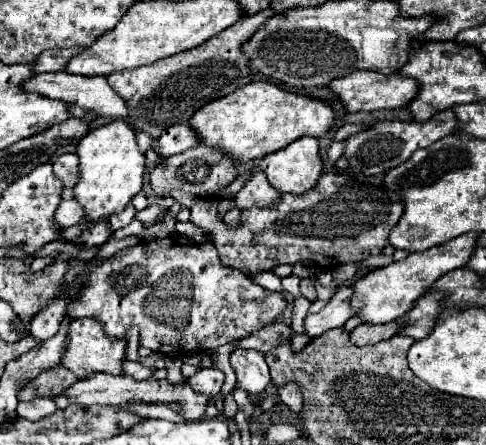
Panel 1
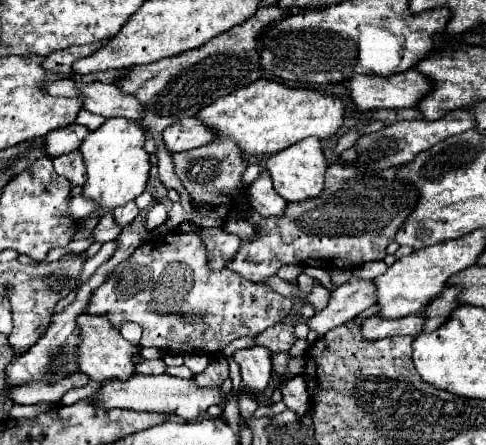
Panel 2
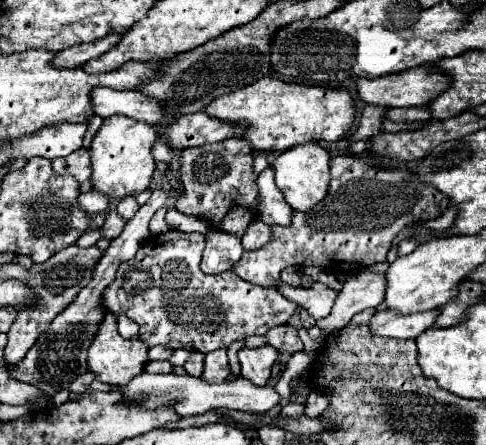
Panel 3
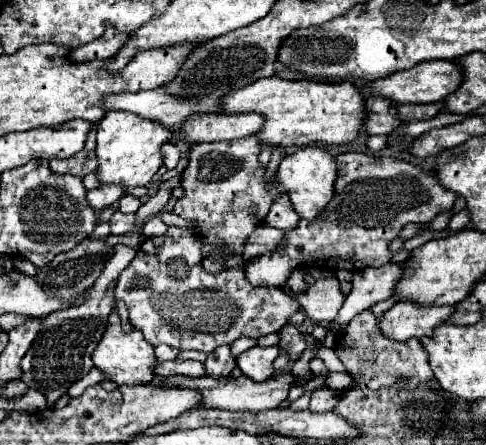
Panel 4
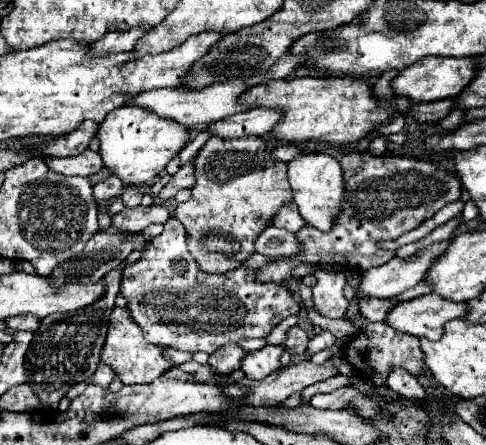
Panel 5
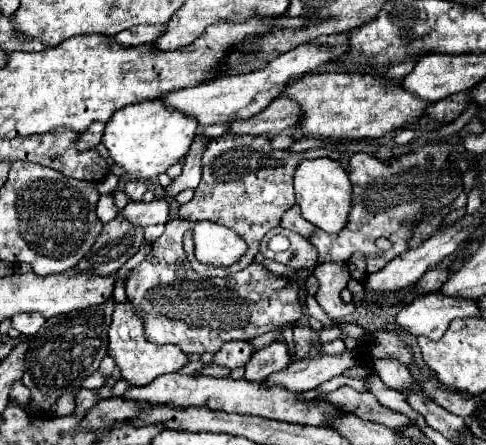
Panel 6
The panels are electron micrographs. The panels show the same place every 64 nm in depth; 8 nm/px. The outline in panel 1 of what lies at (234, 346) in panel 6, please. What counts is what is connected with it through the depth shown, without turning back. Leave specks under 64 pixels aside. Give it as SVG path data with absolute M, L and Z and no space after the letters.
M204 368L198 370L194 376L186 380L196 394L206 394L206 396L216 396L224 384L224 372L216 368Z

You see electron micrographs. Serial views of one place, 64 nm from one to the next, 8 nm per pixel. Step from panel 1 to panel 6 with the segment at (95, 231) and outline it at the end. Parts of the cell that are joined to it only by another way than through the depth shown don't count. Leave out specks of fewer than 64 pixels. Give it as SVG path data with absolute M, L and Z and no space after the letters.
M154 198L148 204L146 202L126 204L126 208L120 212L120 216L132 226L146 228L150 224L166 224L168 222L168 212L170 212L168 202L164 198Z

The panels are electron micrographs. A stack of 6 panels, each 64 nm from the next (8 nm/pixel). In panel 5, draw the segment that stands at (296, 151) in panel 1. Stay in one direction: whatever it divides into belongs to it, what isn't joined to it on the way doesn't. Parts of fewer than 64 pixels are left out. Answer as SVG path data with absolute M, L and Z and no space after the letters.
M300 154L294 160L288 162L288 182L292 186L294 202L298 206L300 216L318 230L328 230L332 226L332 220L336 212L340 210L344 186L342 186L342 168L336 158L330 154Z

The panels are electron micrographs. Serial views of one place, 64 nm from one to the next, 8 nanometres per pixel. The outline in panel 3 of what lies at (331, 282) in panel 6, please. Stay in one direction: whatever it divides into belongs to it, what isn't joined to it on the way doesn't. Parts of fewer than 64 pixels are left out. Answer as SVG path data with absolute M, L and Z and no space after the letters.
M280 282L280 284L276 284L276 290L284 298L288 298L288 300L300 304L302 308L306 308L310 312L310 316L316 318L316 320L324 318L330 312L332 300L336 298L336 290L332 290L332 288L328 288L320 282L314 282L310 288L294 288L286 282Z

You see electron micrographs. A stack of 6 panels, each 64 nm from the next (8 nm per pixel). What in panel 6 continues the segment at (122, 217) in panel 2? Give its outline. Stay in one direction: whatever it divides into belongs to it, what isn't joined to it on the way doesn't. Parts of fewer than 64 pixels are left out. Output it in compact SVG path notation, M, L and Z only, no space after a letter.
M128 180L126 184L124 184L124 192L128 194L128 198L132 200L132 202L140 202L142 200L142 196L144 196L144 192L146 192L146 182L144 180Z

